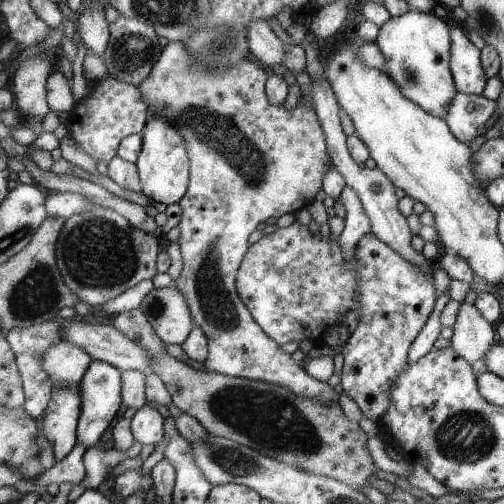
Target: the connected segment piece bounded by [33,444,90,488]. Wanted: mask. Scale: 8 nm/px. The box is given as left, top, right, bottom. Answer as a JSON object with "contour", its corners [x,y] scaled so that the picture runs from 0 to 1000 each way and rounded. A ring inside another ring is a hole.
{"contour":[[[153,881],[149,895],[139,905],[131,905],[123,917],[113,919],[95,931],[75,952],[65,958],[71,964],[93,968],[99,960],[111,956],[143,956],[147,962],[167,956],[175,948],[173,921],[169,915],[171,899],[179,893],[171,881]]]}

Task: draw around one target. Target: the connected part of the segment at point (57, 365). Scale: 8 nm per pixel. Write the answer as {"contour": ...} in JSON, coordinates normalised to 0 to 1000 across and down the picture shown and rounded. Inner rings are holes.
{"contour":[[[119,679],[103,687],[87,702],[87,730],[99,738],[109,758],[133,758],[139,766],[161,766],[167,748],[183,722],[187,706],[147,683],[147,679]]]}

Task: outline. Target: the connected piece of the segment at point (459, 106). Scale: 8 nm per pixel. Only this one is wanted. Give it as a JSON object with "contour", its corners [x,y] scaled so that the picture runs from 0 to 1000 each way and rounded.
{"contour":[[[909,181],[889,212],[889,230],[879,236],[921,286],[940,294],[954,280],[962,248],[982,220],[984,200]]]}

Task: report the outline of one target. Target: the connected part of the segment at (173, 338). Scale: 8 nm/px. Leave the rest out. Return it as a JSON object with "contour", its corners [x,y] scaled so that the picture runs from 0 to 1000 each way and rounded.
{"contour":[[[349,567],[302,573],[276,609],[329,685],[359,685],[387,651],[379,605]]]}

